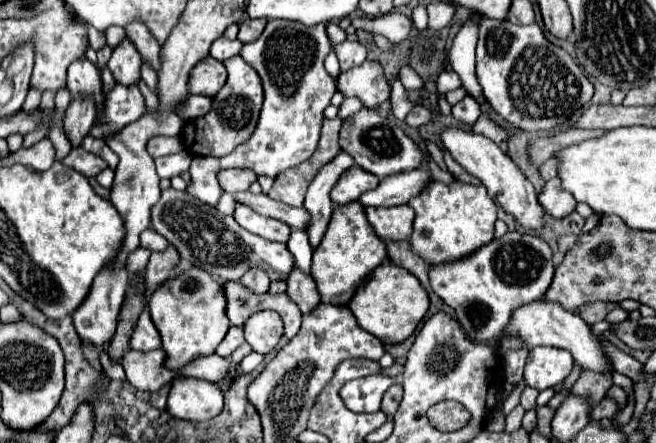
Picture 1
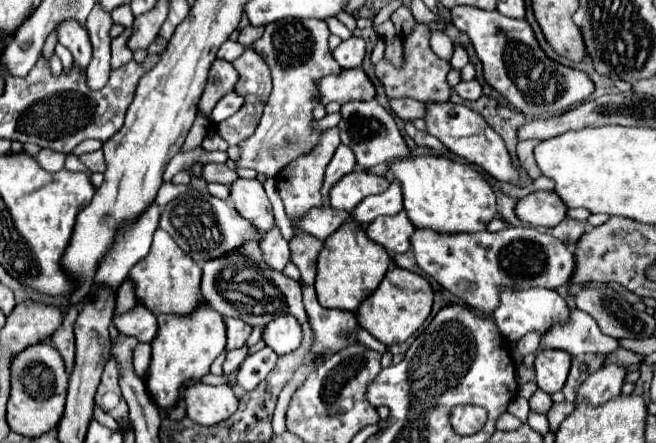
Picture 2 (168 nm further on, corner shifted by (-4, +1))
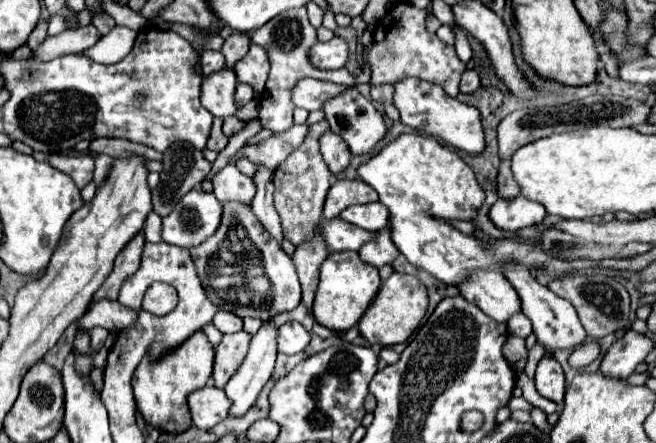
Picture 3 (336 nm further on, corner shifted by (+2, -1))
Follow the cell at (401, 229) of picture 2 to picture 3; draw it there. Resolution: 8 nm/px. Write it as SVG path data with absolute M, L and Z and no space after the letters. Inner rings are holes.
M382 228L376 234L376 242L368 242L368 246L360 248L360 258L366 264L372 264L376 268L382 268L384 264L392 264L398 258L396 246L392 246L392 240L388 238L388 228Z

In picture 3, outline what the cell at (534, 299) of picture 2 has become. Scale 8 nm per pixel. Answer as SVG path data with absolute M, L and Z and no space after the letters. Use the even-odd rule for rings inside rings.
M476 270L460 284L460 294L476 304L484 314L496 322L508 322L516 312L522 310L522 302L514 286L504 274L490 270Z

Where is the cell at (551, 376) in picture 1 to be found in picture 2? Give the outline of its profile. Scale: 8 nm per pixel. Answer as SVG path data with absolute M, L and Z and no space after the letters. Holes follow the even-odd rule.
M542 350L536 354L536 384L548 394L562 390L568 370L570 370L570 354L562 350Z

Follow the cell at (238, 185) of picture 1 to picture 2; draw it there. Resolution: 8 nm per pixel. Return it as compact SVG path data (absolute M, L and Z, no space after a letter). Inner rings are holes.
M208 162L202 166L202 178L206 182L220 182L220 184L232 184L232 180L236 180L236 172L230 170L226 164L214 164Z

